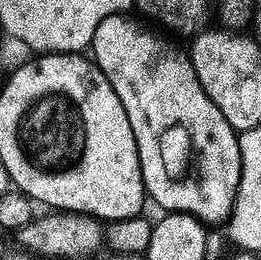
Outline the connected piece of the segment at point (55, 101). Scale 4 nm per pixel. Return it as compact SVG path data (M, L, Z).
M42 94L42 98L34 98L30 106L22 106L22 114L18 114L18 131L26 137L20 142L22 154L38 166L38 170L46 170L46 178L62 178L62 174L74 174L82 162L86 162L86 114L82 114L82 106L70 98L70 94Z

